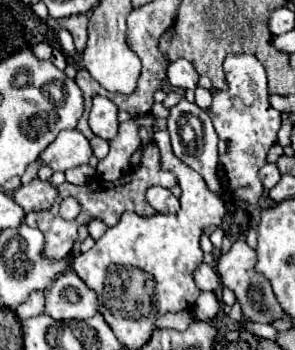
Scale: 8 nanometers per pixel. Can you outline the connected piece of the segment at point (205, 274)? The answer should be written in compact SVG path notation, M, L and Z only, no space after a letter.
M200 264L196 268L196 274L194 274L194 282L200 290L218 290L220 286L220 278L216 274L216 270L208 264Z

